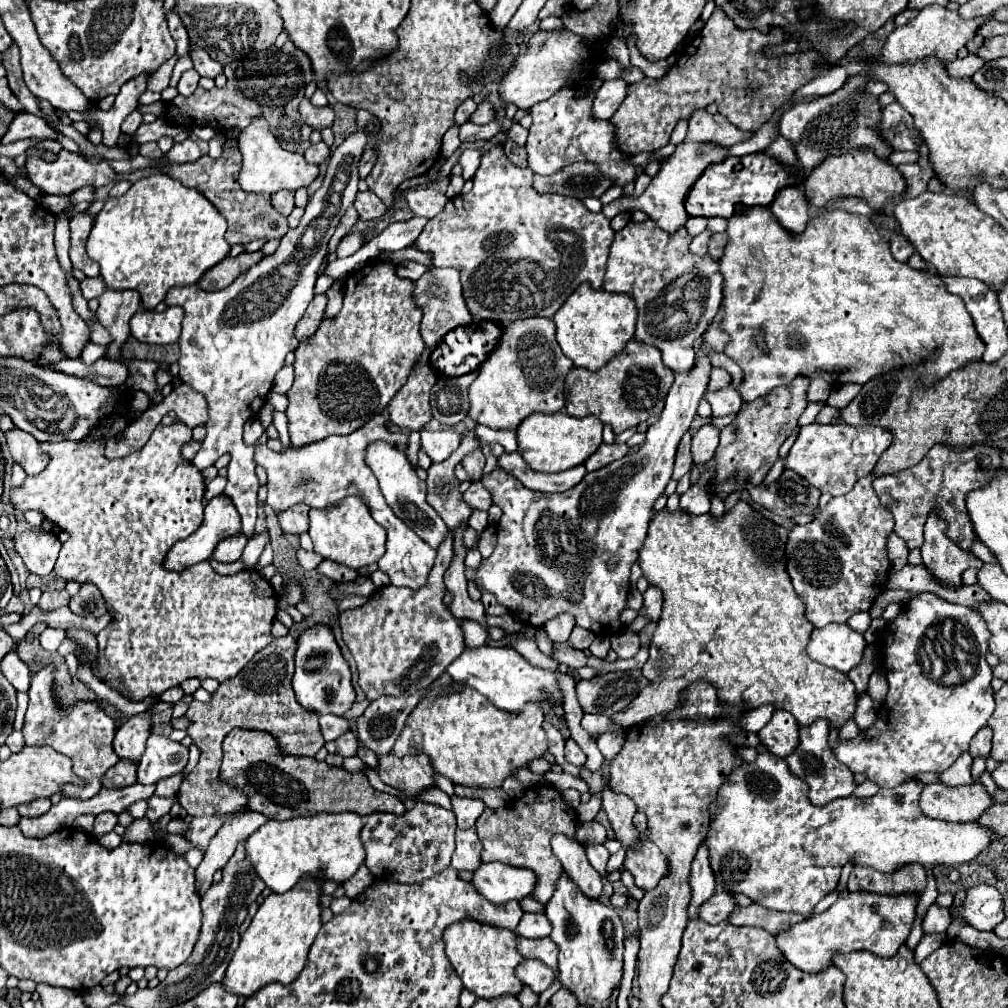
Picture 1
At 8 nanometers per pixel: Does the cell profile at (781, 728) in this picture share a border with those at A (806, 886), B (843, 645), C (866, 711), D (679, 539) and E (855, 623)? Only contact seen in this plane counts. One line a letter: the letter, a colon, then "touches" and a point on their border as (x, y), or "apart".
A: touches (775, 755)
B: apart
C: apart
D: touches (791, 714)
E: apart

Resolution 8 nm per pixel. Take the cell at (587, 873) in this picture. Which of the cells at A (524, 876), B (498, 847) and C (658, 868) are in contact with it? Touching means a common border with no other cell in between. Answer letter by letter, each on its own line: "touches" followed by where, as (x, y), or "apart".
A: apart
B: touches (553, 851)
C: apart

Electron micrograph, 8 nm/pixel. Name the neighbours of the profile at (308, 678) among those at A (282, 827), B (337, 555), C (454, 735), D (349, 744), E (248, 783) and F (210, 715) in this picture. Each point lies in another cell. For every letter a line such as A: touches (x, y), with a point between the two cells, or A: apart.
A: apart
B: apart
C: apart
D: apart
E: apart
F: touches (292, 686)

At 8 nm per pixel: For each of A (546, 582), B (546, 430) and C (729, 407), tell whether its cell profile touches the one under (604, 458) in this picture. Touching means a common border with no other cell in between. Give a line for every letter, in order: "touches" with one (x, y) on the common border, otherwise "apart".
A: touches (608, 464)
B: touches (593, 453)
C: apart

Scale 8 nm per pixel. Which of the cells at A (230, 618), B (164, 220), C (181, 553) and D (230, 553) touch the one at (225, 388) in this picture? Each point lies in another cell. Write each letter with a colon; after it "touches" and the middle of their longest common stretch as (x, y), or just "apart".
A: touches (196, 466)
B: touches (176, 286)
C: touches (235, 508)
D: touches (245, 535)

